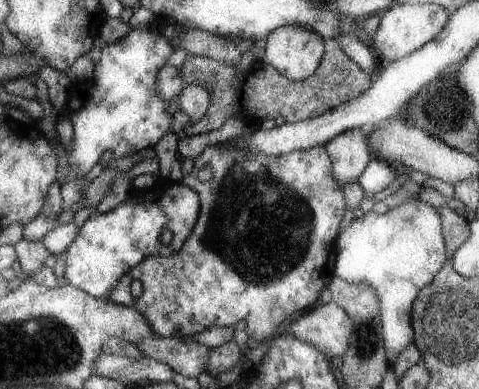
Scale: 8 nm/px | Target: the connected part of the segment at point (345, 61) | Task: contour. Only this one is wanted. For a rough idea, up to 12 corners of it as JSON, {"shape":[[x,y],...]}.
{"shape":[[340,47],[290,80],[264,60],[243,74],[186,55],[185,86],[211,92],[187,136],[231,117],[308,120],[366,92],[374,76]]}

